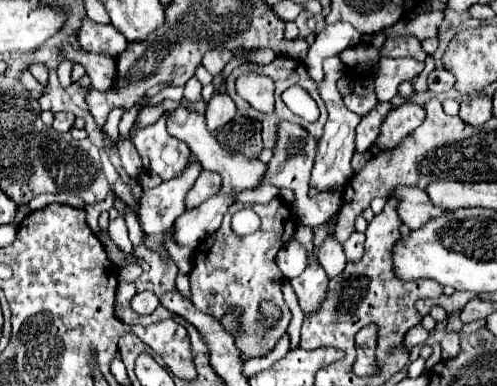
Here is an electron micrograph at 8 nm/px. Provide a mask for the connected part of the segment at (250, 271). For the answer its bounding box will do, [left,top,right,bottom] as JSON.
[189,196,297,358]

